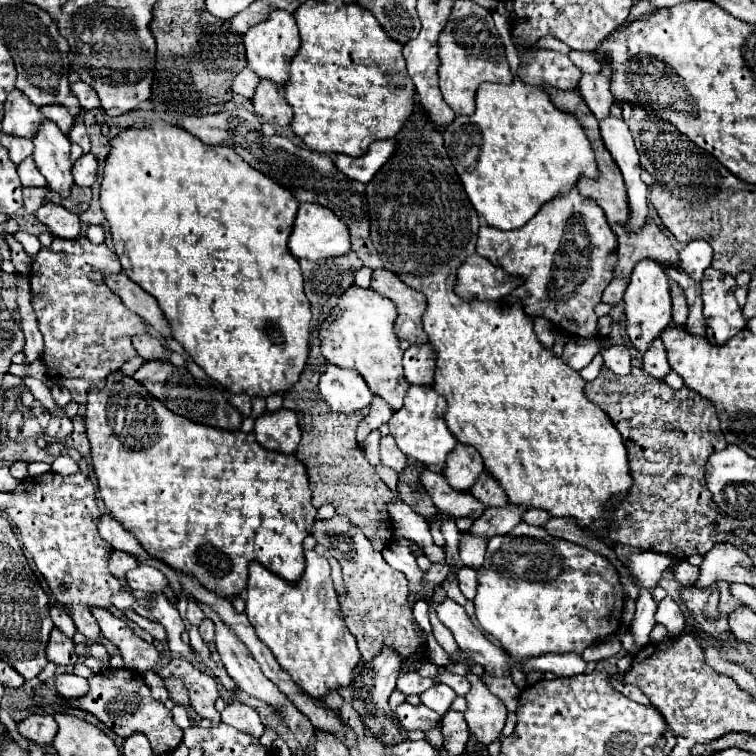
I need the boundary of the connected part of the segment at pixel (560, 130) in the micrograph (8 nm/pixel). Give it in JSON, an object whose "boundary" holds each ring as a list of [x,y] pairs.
{"boundary":[[[495,10],[491,11],[491,14],[505,46],[510,68],[514,72],[514,82],[512,84],[488,84],[488,82],[480,84],[476,92],[476,112],[472,116],[454,118],[454,122],[444,132],[444,146],[478,216],[482,216],[484,222],[492,228],[516,230],[516,228],[522,228],[548,200],[560,194],[568,194],[582,176],[594,180],[600,174],[598,174],[598,164],[594,160],[590,142],[584,130],[580,128],[580,124],[576,122],[576,118],[560,112],[550,102],[550,96],[542,88],[520,82],[516,74],[520,59],[511,40],[510,24]]]}

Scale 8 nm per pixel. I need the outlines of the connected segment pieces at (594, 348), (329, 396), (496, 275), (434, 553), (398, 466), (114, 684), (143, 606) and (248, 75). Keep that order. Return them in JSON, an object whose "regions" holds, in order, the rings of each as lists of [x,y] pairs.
{"regions":[[[[572,338],[564,344],[562,360],[576,372],[586,368],[592,358],[600,352],[600,342],[598,340],[584,340],[584,338]]],[[[328,364],[326,372],[320,376],[320,394],[336,412],[362,410],[370,406],[374,398],[364,378],[356,370],[344,370],[332,364]]],[[[476,252],[466,258],[456,276],[456,294],[464,296],[464,300],[502,300],[522,284],[520,278],[508,276],[500,266]]],[[[394,500],[388,504],[388,512],[390,518],[394,522],[396,528],[396,536],[398,538],[406,538],[410,542],[414,542],[418,548],[424,550],[424,554],[432,560],[432,562],[442,562],[444,560],[444,548],[436,546],[430,534],[430,526],[426,522],[424,516],[416,514],[408,504],[404,504],[402,500]]],[[[392,436],[382,438],[382,442],[380,442],[380,458],[382,458],[382,464],[384,464],[384,466],[390,466],[390,468],[396,470],[398,474],[406,468],[404,452],[396,446],[396,442],[394,442]]],[[[104,670],[100,674],[94,674],[90,680],[90,692],[86,692],[84,696],[78,696],[76,700],[66,700],[64,696],[60,696],[52,684],[40,684],[34,688],[34,696],[36,696],[36,704],[38,706],[52,706],[52,704],[68,704],[72,708],[84,710],[92,716],[96,716],[106,728],[110,728],[114,734],[118,734],[120,738],[132,736],[136,732],[142,732],[144,736],[148,736],[154,754],[166,754],[166,752],[174,752],[180,742],[182,742],[182,730],[174,724],[170,710],[164,708],[162,702],[154,700],[148,686],[144,684],[144,678],[140,672],[134,670]]],[[[132,590],[132,596],[136,598],[136,602],[132,606],[136,614],[140,614],[140,616],[164,626],[164,630],[168,634],[166,640],[168,640],[168,646],[170,646],[172,652],[182,654],[182,656],[192,652],[192,648],[186,646],[180,640],[180,634],[186,630],[186,626],[184,626],[184,620],[180,618],[180,614],[178,614],[178,608],[172,606],[162,592]]],[[[246,66],[246,68],[234,78],[234,92],[240,94],[240,96],[246,98],[246,100],[252,100],[254,90],[256,90],[256,84],[258,84],[258,76],[254,76],[252,70]]]]}

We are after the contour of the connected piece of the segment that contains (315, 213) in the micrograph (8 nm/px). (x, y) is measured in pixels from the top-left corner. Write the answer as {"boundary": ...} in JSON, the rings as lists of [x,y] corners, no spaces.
{"boundary":[[[300,204],[292,234],[288,238],[288,250],[294,258],[306,258],[306,260],[320,260],[320,258],[334,258],[342,256],[350,250],[350,236],[348,228],[338,220],[338,216],[332,216],[332,210],[320,206],[320,204]]]}

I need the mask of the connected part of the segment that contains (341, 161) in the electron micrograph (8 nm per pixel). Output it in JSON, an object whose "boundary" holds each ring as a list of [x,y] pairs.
{"boundary":[[[396,138],[378,140],[378,142],[370,144],[370,148],[364,156],[352,158],[346,154],[338,154],[338,156],[334,156],[334,162],[336,162],[338,170],[344,172],[348,178],[366,184],[388,162],[388,158],[392,156],[394,150],[396,150]]]}

